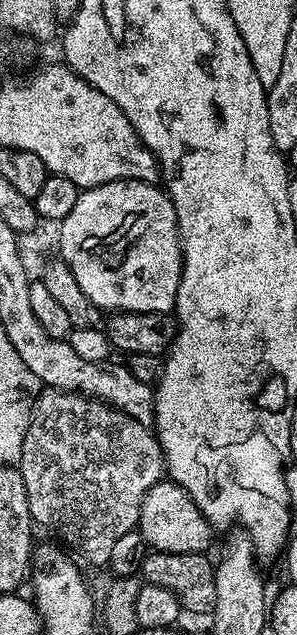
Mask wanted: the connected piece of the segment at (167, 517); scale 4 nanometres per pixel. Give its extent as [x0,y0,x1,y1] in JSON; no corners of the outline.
[138,480,214,554]

